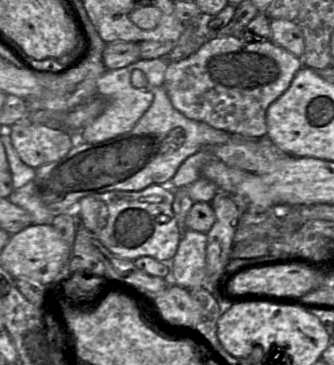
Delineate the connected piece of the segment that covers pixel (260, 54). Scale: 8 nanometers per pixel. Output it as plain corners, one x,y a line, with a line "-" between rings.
218,36
189,57
169,62
162,86
173,107
185,117
226,131
237,138
261,139
267,134
267,108
288,89
303,66
302,57
295,56
271,40
247,42
234,36

